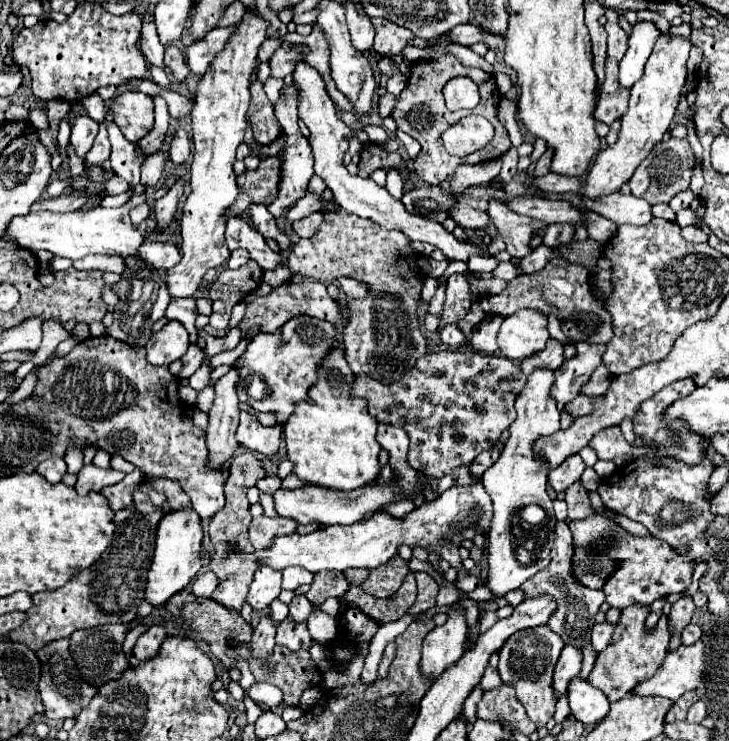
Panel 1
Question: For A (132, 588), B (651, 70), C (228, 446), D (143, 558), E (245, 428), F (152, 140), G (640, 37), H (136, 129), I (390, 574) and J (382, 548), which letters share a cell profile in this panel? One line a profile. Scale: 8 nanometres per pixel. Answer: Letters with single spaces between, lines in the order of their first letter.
A D
B
C
E
F
G
H
I
J

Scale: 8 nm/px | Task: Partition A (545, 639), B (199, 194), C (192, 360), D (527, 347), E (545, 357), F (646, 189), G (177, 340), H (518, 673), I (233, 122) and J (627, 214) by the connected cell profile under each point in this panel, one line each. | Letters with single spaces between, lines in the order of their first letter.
A H
B I
C
D
E
F
G
J

